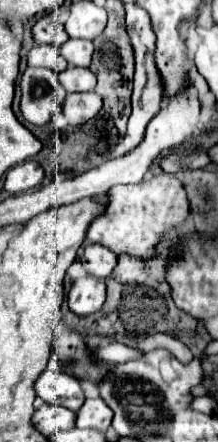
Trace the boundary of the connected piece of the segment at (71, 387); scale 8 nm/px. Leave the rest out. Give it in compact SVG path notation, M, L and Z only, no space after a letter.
M45 369L33 387L37 397L41 397L45 403L61 405L71 411L77 411L85 401L79 379L75 375Z

